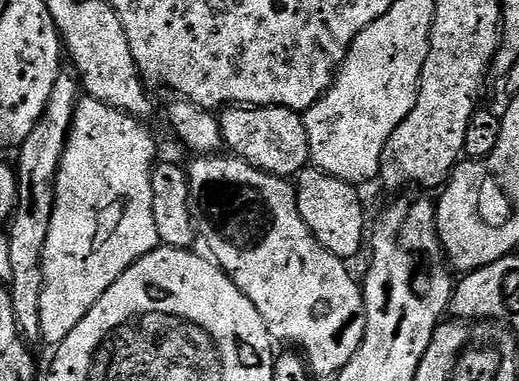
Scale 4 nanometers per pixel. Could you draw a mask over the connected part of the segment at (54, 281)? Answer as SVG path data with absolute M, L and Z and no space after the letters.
M84 96L80 103L76 105L74 120L72 121L72 131L68 134L68 143L62 152L62 164L58 172L56 181L56 199L54 200L54 212L50 218L50 236L46 236L46 248L44 249L44 287L42 288L42 324L40 325L40 337L46 343L49 342L52 348L59 346L74 328L78 328L78 320L98 304L98 300L142 256L146 256L149 250L155 250L161 245L158 236L158 228L154 225L154 192L152 191L152 167L157 161L156 142L152 139L152 134L147 130L145 123L139 118L132 117L131 114L124 114L121 110L115 110L113 106L102 104L98 100Z

